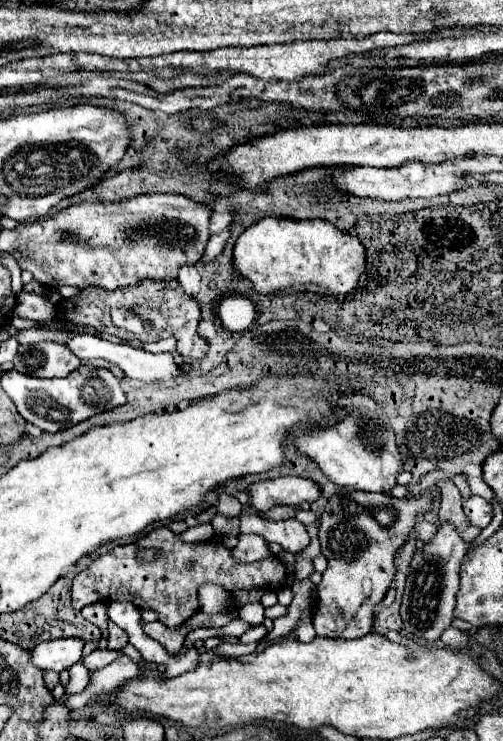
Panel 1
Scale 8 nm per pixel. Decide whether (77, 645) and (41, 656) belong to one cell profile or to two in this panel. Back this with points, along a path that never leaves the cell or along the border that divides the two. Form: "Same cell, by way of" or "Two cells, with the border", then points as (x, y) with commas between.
Same cell, by way of (55, 655)

